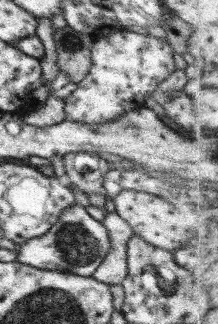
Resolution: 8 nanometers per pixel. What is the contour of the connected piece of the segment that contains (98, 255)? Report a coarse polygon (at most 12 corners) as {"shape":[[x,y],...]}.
{"shape":[[71,205],[16,261],[90,276],[110,249],[102,222]]}

